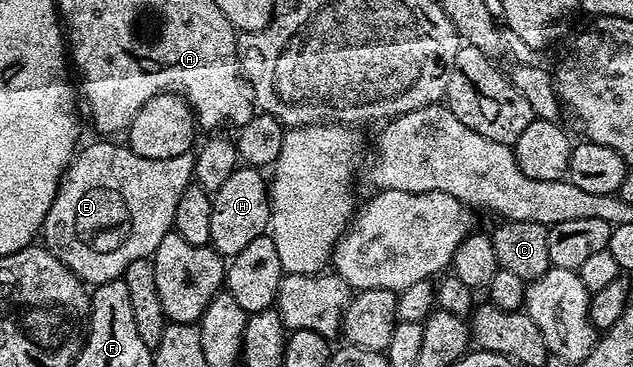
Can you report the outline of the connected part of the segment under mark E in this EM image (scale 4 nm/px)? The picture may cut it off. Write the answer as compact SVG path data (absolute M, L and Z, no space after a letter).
M97 140L101 141L87 146L86 149L84 146L70 161L43 226L44 248L50 249L89 287L118 280L127 266L135 263L135 259L152 258L163 235L173 229L175 207L179 207L183 191L193 181L195 160L192 152L175 155L175 159L143 159L143 155L135 155L124 144L116 145L113 142L116 140Z

